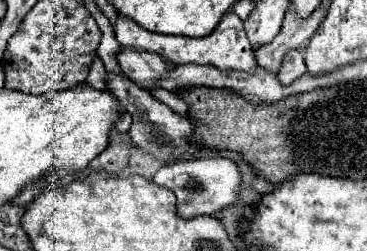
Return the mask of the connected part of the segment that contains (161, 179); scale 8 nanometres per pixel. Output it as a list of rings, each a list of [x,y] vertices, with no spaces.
[[[193,158],[193,160],[177,160],[173,164],[165,164],[153,180],[161,186],[167,186],[177,202],[177,214],[183,218],[193,218],[193,216],[213,216],[225,206],[235,202],[235,196],[241,186],[241,174],[237,170],[237,164],[227,160],[227,158]]]

